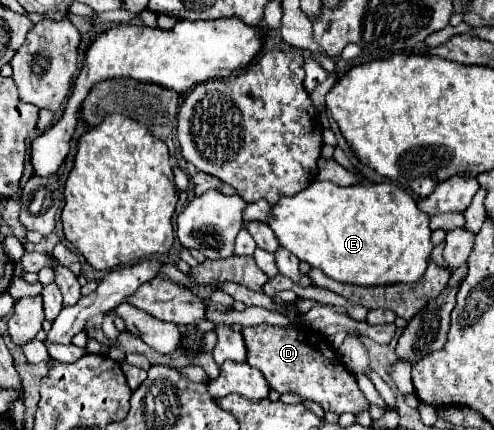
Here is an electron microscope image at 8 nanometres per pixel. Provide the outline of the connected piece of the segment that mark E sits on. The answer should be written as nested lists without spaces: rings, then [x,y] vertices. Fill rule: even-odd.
[[[315,180],[311,186],[307,186],[307,190],[301,190],[289,198],[279,198],[279,202],[271,206],[271,218],[267,224],[283,248],[293,252],[311,268],[319,268],[325,276],[343,284],[385,286],[395,282],[417,282],[423,276],[427,260],[433,252],[429,216],[417,208],[415,200],[407,192],[391,182],[361,182],[341,188],[327,180]]]

